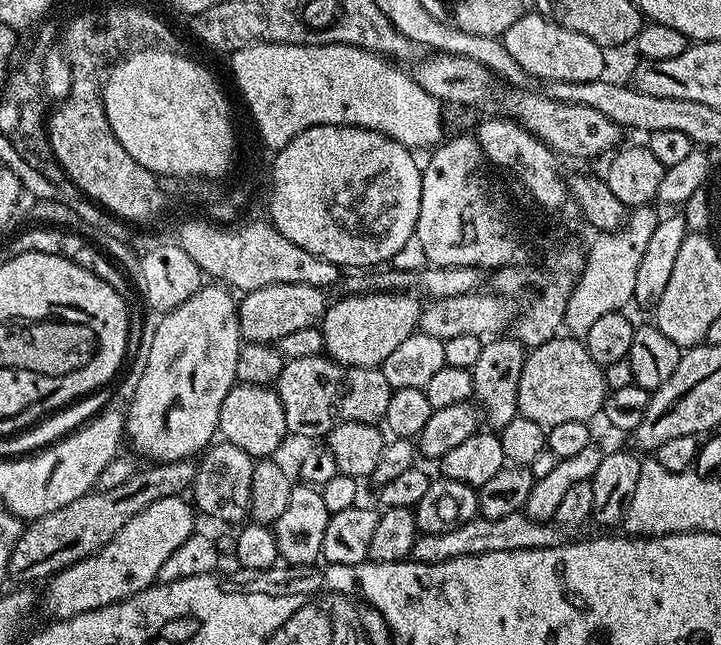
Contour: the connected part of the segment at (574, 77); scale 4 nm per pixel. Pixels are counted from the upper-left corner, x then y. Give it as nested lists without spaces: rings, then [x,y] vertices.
[[[535,10],[527,12],[522,18],[518,18],[518,22],[514,22],[514,26],[510,26],[510,30],[504,32],[502,39],[506,50],[510,50],[510,55],[514,57],[514,62],[518,62],[518,66],[522,66],[522,70],[526,70],[526,74],[530,74],[533,81],[594,82],[599,80],[602,74],[603,48],[598,46],[598,42],[586,38],[586,34],[578,34],[558,22],[547,20],[545,16],[541,16]]]

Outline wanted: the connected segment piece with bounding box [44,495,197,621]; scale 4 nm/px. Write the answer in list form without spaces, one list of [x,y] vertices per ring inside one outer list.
[[[179,495],[158,498],[158,502],[150,502],[150,506],[146,506],[146,510],[134,514],[134,518],[130,518],[130,522],[126,522],[126,526],[122,526],[122,530],[107,546],[99,548],[93,556],[88,556],[51,577],[46,584],[48,589],[44,592],[44,608],[52,615],[51,619],[53,621],[69,620],[78,614],[86,614],[90,610],[98,610],[102,606],[116,604],[157,583],[166,558],[170,558],[170,554],[174,554],[174,550],[178,550],[178,546],[182,546],[182,542],[186,542],[186,538],[190,538],[197,531],[197,513],[194,511],[193,505],[184,499],[183,495]]]

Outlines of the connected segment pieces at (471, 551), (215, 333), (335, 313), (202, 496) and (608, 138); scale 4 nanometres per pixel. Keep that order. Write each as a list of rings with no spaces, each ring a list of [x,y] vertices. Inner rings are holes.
[[[523,511],[506,514],[506,518],[485,520],[477,518],[458,526],[458,530],[446,530],[446,534],[421,535],[414,542],[411,559],[418,564],[437,564],[463,556],[480,556],[483,552],[509,552],[531,548],[554,548],[561,543],[562,532],[555,523],[531,520]]]
[[[208,282],[201,286],[193,296],[186,298],[186,302],[182,302],[182,306],[178,306],[173,312],[163,313],[157,320],[160,321],[157,322],[156,329],[154,329],[153,332],[151,329],[150,339],[146,344],[146,355],[142,360],[144,369],[141,370],[140,377],[136,380],[136,389],[132,392],[132,401],[129,402],[128,408],[126,407],[126,440],[127,443],[132,443],[133,450],[131,449],[131,451],[135,453],[137,457],[149,456],[147,459],[152,462],[187,460],[195,457],[197,454],[203,453],[205,449],[213,443],[214,437],[217,435],[220,427],[222,398],[226,398],[226,394],[230,391],[232,385],[237,383],[238,350],[242,343],[240,319],[238,318],[238,300],[227,287],[221,286],[216,282]]]
[[[407,291],[344,294],[341,300],[327,305],[324,310],[324,352],[328,359],[346,366],[380,368],[401,342],[417,331],[421,301]]]
[[[227,442],[213,443],[199,457],[196,465],[196,477],[190,489],[195,507],[201,513],[204,511],[212,520],[221,520],[224,524],[236,524],[235,526],[243,525],[249,519],[250,478],[253,463],[253,457],[238,450],[238,446]]]
[[[441,52],[425,56],[416,69],[411,69],[410,75],[418,82],[418,86],[422,86],[422,90],[426,90],[426,94],[441,102],[449,100],[464,108],[485,108],[488,111],[485,113],[514,120],[561,157],[577,156],[580,160],[588,160],[603,152],[611,153],[621,143],[622,129],[610,122],[606,114],[590,110],[590,106],[558,102],[540,90],[532,92],[528,88],[514,88],[496,79],[490,70],[486,70],[486,66],[478,66],[474,58],[458,58]]]

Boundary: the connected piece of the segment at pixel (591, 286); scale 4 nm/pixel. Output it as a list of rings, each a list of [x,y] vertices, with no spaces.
[[[652,206],[633,208],[618,231],[593,235],[592,245],[586,248],[584,268],[576,281],[576,289],[570,294],[570,302],[566,302],[564,328],[568,336],[582,338],[590,334],[590,326],[594,326],[594,321],[602,318],[602,314],[621,311],[623,304],[633,303],[634,274],[658,223],[654,209]]]

